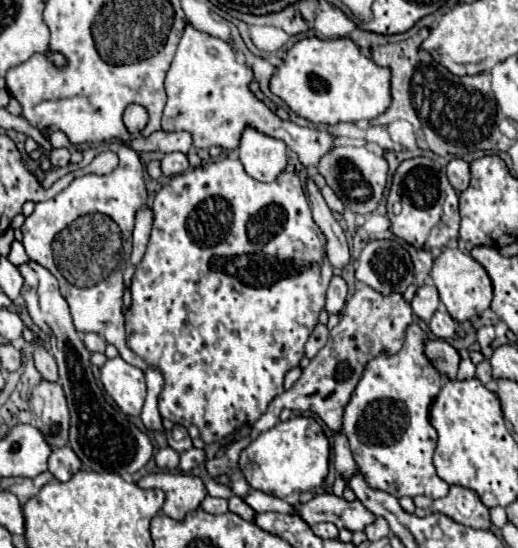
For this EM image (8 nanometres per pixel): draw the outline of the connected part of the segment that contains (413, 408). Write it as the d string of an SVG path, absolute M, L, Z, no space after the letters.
M412 323L407 327L405 343L399 353L387 355L383 351L375 359L371 359L365 365L365 371L355 387L355 395L351 395L343 413L343 433L349 439L349 447L359 467L359 473L365 477L369 487L385 491L397 499L405 495L407 497L425 495L431 499L439 499L439 497L445 497L449 491L449 485L437 477L433 467L437 431L429 423L429 409L441 389L439 387L441 377L425 357L423 341L425 341L425 333L419 329L417 323Z

